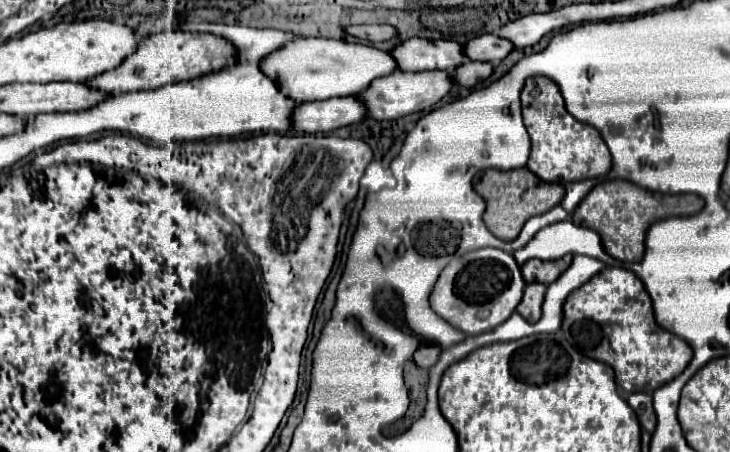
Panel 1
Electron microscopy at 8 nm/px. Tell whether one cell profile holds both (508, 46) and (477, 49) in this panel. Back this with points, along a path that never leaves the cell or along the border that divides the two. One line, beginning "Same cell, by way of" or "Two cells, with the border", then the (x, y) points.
Same cell, by way of (505, 49)

